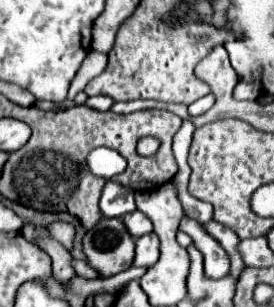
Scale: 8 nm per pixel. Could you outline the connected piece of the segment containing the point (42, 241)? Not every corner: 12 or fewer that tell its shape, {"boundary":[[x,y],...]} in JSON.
{"boundary":[[24,225],[28,241],[36,241],[52,259],[52,275],[66,285],[76,277],[74,257],[46,233]]}

